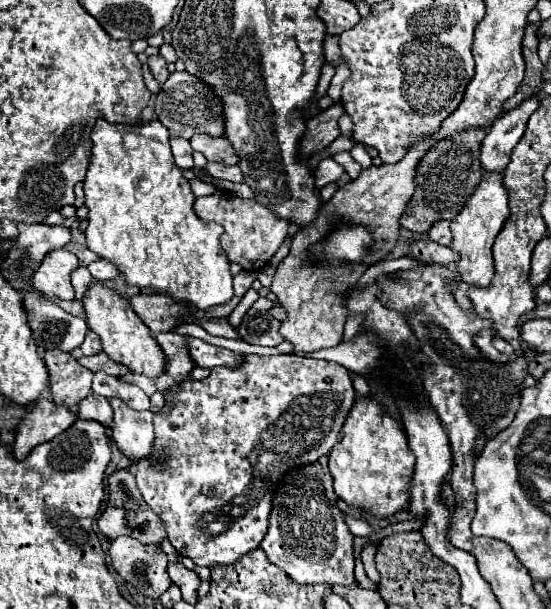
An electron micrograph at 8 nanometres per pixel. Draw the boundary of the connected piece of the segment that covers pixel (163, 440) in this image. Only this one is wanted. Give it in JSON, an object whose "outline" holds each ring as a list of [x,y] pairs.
{"outline":[[[250,354],[250,356],[244,358],[242,366],[238,366],[234,370],[222,366],[222,368],[214,368],[212,374],[204,380],[186,380],[186,382],[182,382],[180,388],[172,392],[172,396],[170,396],[170,388],[164,390],[164,400],[166,400],[166,404],[170,402],[172,408],[170,408],[168,414],[164,414],[164,412],[154,414],[154,430],[156,430],[156,446],[168,454],[168,462],[162,468],[152,468],[146,462],[140,462],[138,470],[136,470],[136,480],[138,480],[138,488],[140,488],[146,504],[164,522],[166,532],[168,532],[168,540],[176,548],[176,552],[180,556],[188,556],[190,560],[194,560],[196,566],[212,568],[216,564],[232,564],[238,558],[242,558],[246,552],[258,548],[262,538],[266,536],[268,516],[270,516],[270,510],[272,510],[272,494],[274,494],[274,488],[276,488],[278,480],[286,472],[290,472],[292,468],[304,466],[304,464],[314,464],[332,450],[332,446],[338,442],[342,424],[344,424],[352,404],[354,404],[354,396],[356,396],[356,392],[352,388],[350,374],[344,366],[338,366],[338,364],[326,362],[326,360],[300,358],[300,356],[294,356],[294,354],[282,354],[282,356],[254,356],[254,354]]]}

